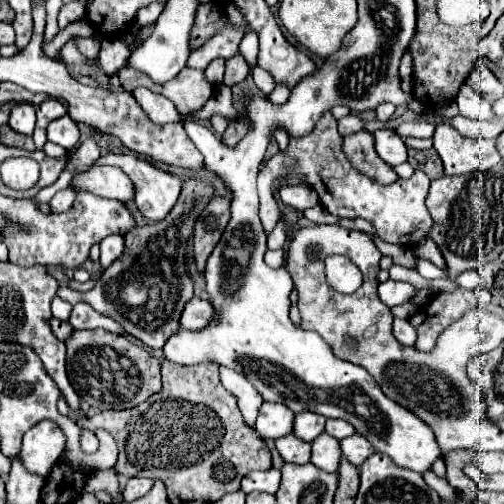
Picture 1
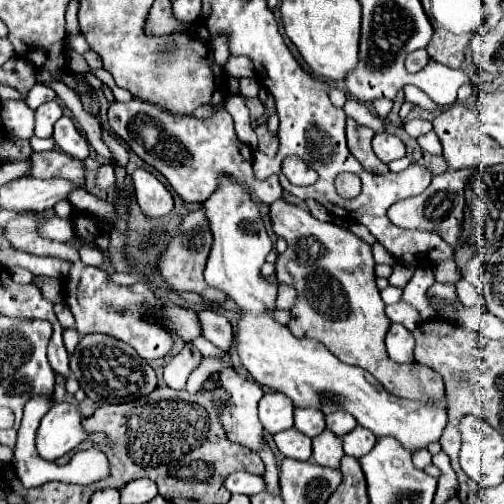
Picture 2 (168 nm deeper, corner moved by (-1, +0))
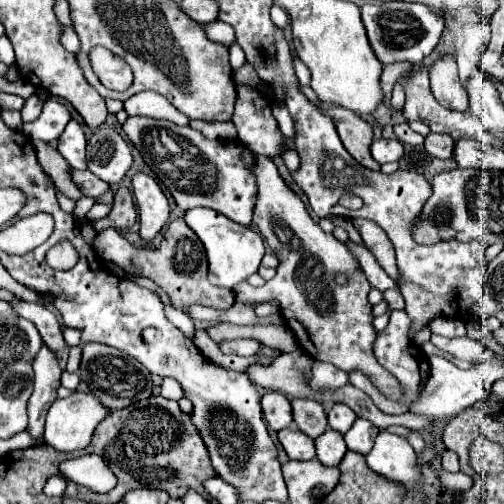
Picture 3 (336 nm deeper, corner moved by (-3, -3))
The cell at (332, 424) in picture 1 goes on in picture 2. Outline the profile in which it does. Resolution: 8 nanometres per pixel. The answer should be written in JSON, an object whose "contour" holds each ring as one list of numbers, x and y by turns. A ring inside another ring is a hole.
{"contour":[[336,412,336,414,328,414,326,416,326,428,330,430,330,432,334,432,336,436,344,436,344,434,348,434,352,428,356,428,356,420,354,420,354,416,350,416,348,412]]}

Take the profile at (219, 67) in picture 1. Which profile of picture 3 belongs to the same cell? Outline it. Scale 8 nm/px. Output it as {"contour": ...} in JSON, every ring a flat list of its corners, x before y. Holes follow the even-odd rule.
{"contour":[[224,21,204,23,202,27,204,27,208,39,214,41,214,43,220,43,220,45,224,45,224,47,230,47,232,43,236,43,236,39,234,39,236,35,234,35,232,25,228,25,228,23,224,23]]}

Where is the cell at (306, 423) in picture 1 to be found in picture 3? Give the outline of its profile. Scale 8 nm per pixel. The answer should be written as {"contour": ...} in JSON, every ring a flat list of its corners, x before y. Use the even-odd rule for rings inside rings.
{"contour":[[292,399,292,415,294,415,294,425,312,439,316,439,328,429,326,411,320,401]]}

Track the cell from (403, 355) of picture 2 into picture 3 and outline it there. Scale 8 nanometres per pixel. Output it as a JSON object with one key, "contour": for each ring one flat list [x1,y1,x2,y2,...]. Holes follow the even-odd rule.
{"contour":[[394,309,392,315,390,315,390,323,388,323,388,327,386,327,382,333,378,333,376,343,374,343,374,353,376,353,380,365,386,367,386,369,388,369,388,371,402,383,402,387,404,387,404,397,402,397,402,401,390,401,390,399,382,397,382,393,380,393,378,389,372,387,372,383,366,379,366,375,362,375,362,373,350,373,350,383,352,383,354,387,362,389,362,391,374,401,374,405,376,405,380,411,388,413,388,415,400,415,400,413,406,413,408,407,410,407,410,403,416,401,416,395,420,395,420,391,424,389,424,383,426,383,426,379,428,379,428,360,423,355,422,351,420,351,420,347,416,347,416,345,410,341,410,337,408,337,410,327,412,327,412,319,410,319,410,315,408,315,404,309]]}

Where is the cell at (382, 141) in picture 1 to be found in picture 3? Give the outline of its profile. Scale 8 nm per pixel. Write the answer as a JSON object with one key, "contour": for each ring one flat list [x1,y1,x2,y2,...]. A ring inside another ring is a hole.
{"contour":[[376,139,372,143,372,157,384,165,390,161,400,161,404,155,404,145,398,139]]}

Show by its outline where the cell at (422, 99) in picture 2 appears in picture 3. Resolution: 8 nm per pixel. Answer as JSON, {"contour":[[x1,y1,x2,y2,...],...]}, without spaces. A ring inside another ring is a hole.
{"contour":[[416,73,410,77,410,81,406,83,406,105,404,105,404,117,408,121,422,121,430,127,430,131,434,133,448,133,452,139,460,139,460,137,472,137,478,139,482,143,500,147,500,141,492,139,492,135,488,135,488,129,470,113,458,113,458,111,448,111,444,109,440,103,436,103,432,91,430,91,430,83,428,83,428,73]]}

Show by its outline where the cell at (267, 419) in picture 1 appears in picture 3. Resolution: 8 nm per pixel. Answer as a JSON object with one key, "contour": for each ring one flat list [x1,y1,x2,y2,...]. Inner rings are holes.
{"contour":[[268,391,266,395,262,395,262,411,264,411,266,423,274,431,280,431,292,425,292,405,284,393]]}

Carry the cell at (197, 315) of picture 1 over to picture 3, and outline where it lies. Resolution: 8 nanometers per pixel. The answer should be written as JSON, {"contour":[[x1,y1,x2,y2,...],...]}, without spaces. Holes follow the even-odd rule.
{"contour":[[238,339,238,341,222,341,222,343,218,343,218,347,226,355,234,353,240,357,252,357,258,351,260,343,254,339]]}

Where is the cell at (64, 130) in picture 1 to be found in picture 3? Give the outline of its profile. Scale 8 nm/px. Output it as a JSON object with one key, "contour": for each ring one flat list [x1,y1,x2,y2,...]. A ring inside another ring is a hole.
{"contour":[[74,119,68,121,66,129,58,137,58,151,68,161,70,167,74,167,74,169,86,169,88,167,86,137,84,137,82,127]]}

